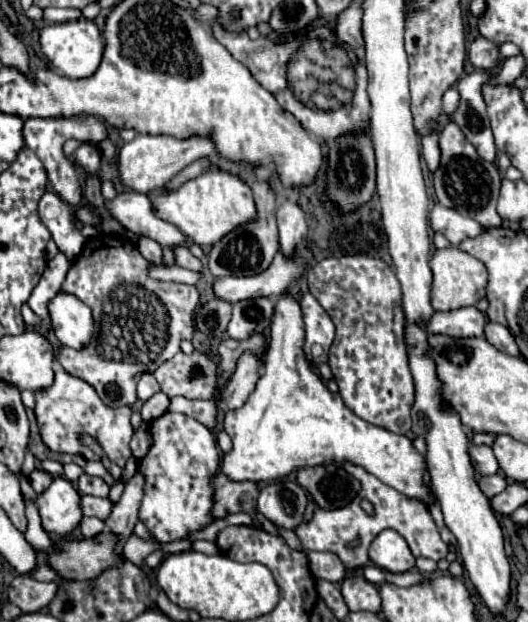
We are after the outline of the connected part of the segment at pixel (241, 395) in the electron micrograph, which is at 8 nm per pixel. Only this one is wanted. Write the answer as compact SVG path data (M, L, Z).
M246 351L236 365L234 375L230 377L230 383L222 389L220 399L218 399L218 409L228 413L232 409L238 409L246 403L248 395L254 391L256 381L260 377L260 367L262 367L262 357L256 357L254 353Z

